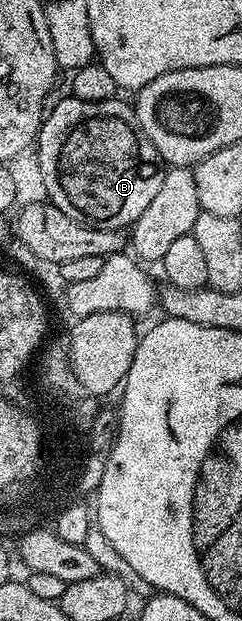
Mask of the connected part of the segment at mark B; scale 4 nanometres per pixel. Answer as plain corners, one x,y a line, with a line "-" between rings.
100,119
100,123
80,127
80,131
68,139
68,147
64,147
64,184
59,190
68,198
67,206
89,224
111,231
128,229
138,217
142,217
146,205
150,205
152,198
158,194
165,170
166,164
158,149
154,149
150,140
135,126
124,127
124,123
116,123
116,119

